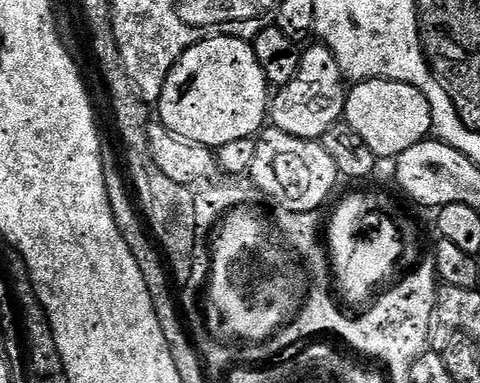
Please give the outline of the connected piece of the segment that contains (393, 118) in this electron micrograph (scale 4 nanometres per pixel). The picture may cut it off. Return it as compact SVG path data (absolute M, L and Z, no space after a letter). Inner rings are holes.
M362 80L353 83L344 97L343 123L359 134L362 142L374 150L377 158L401 156L410 146L429 139L433 131L432 111L426 94L412 84L397 80Z

